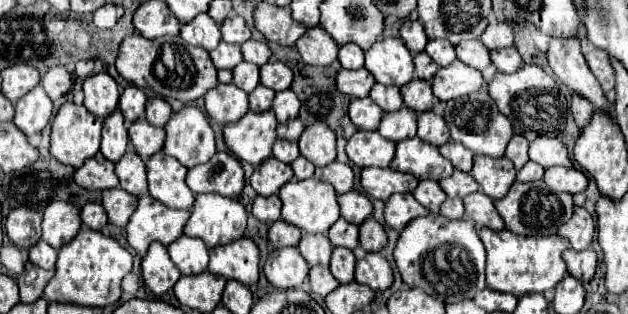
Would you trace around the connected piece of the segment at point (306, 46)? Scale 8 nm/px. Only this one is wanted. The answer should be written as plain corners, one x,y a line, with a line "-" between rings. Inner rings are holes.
312,27
304,37
300,37
300,41
296,41
296,49
308,65
330,65
336,61
340,47
332,37
328,37
328,33
324,33
322,27

